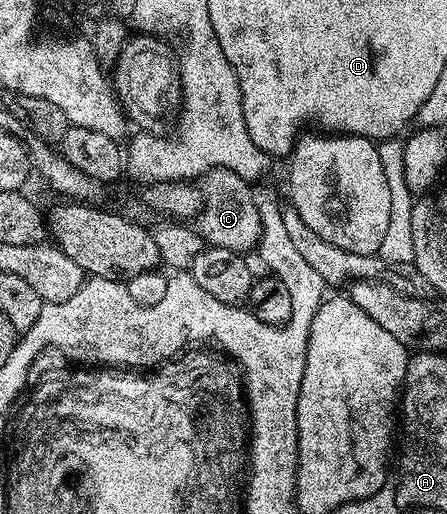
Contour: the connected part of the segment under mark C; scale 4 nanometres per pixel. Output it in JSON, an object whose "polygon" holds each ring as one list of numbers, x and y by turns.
{"polygon":[[213,167,203,174,202,194,204,207,194,218,195,228,209,246,217,245,220,251,243,255,255,250,260,243,260,206,252,198,247,180,234,175,227,167]]}

